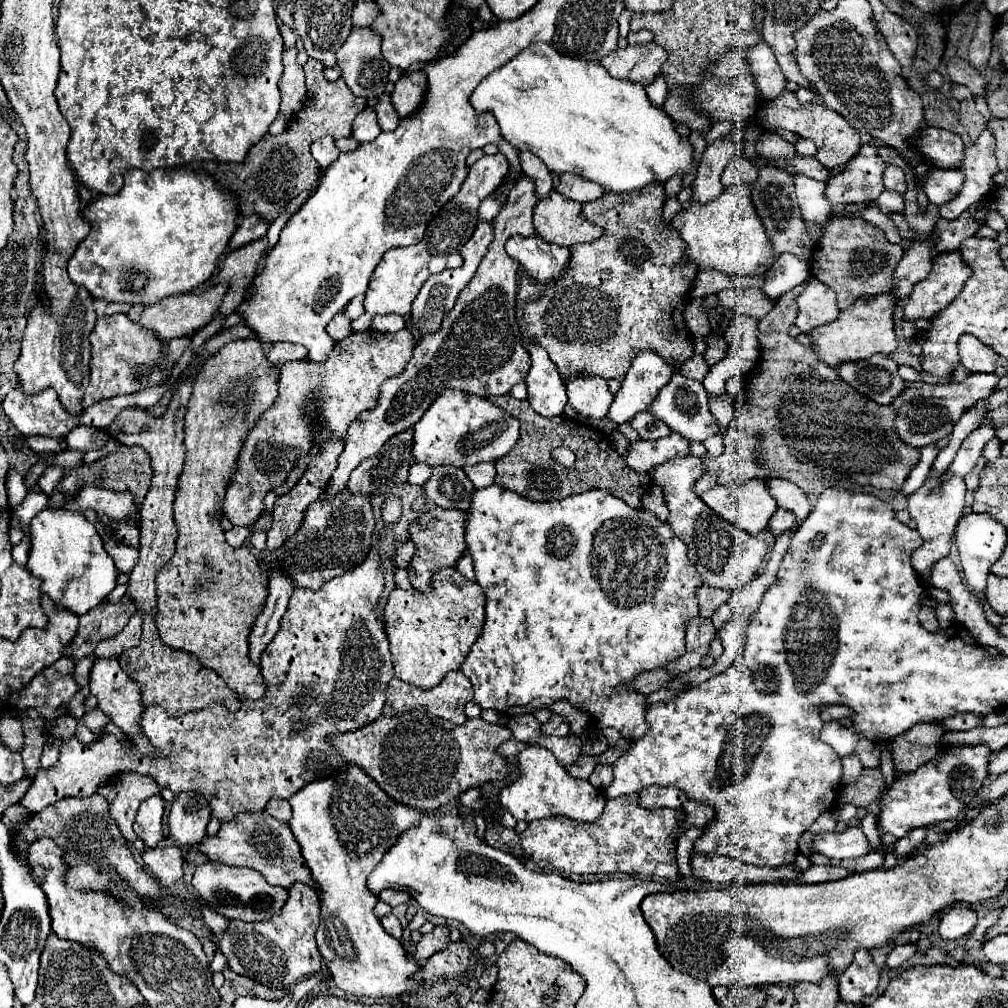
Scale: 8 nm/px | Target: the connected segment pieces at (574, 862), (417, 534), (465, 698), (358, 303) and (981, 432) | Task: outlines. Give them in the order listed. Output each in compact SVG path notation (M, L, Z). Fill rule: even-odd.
M638 794L608 800L604 812L594 822L578 822L566 816L552 816L530 822L522 834L504 828L498 818L486 828L484 840L492 848L510 852L516 858L530 858L540 868L560 870L566 874L630 874L638 878L680 880L676 866L676 838L682 834L680 822L686 818L684 810L642 808Z
M430 508L426 512L422 512L408 528L408 540L414 542L414 556L410 560L410 568L408 568L408 580L410 584L420 590L426 592L430 590L430 576L434 572L438 572L440 568L448 568L448 566L456 566L458 558L464 554L466 550L466 514L462 510L442 510L442 508Z
M452 670L448 676L444 676L444 680L438 686L434 686L430 690L422 690L418 686L410 686L410 684L402 682L400 678L392 678L386 688L386 704L384 704L382 716L394 716L394 714L404 714L404 712L412 712L412 710L422 710L422 712L440 716L444 720L450 720L454 724L464 724L468 720L464 714L464 706L472 700L474 700L472 684L460 670Z
M356 296L356 298L348 304L346 312L342 312L342 314L348 316L350 320L356 320L358 316L362 316L362 300L364 300L364 296Z
M978 426L960 446L954 462L950 464L948 472L946 472L946 480L950 476L966 476L970 474L970 470L976 466L978 458L982 456L982 448L988 440L992 440L994 436L994 428L992 426Z

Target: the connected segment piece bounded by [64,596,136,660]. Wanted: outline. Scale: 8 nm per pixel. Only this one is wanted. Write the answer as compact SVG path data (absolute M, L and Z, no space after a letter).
M124 596L116 604L100 604L98 608L86 612L86 616L80 618L78 636L74 638L74 644L66 648L64 656L74 656L74 660L80 660L82 656L92 654L94 646L102 638L114 636L128 624L128 618L136 612L134 608L134 600Z

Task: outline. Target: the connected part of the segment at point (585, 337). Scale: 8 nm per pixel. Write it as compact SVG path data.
M662 182L648 184L638 192L606 192L598 200L582 204L582 216L600 226L604 234L588 244L570 248L566 272L550 284L540 284L526 272L518 272L516 320L526 340L542 346L564 380L572 376L600 376L604 380L624 380L632 360L640 350L652 350L674 366L684 364L694 354L692 334L684 320L684 308L690 298L698 266L686 260L686 244L670 236L674 228L662 220L666 192Z

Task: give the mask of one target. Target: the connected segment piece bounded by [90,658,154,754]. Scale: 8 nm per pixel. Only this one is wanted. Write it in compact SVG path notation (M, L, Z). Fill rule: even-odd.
M96 658L94 666L92 666L92 674L90 674L90 692L98 698L100 710L110 716L112 724L116 724L124 734L128 734L132 738L132 742L136 744L138 752L142 752L142 754L154 754L154 748L150 746L150 742L146 742L146 736L142 736L140 728L138 728L140 714L144 712L144 706L140 704L140 690L122 672L122 668L120 668L120 664L118 664L116 658L110 658L110 660Z

